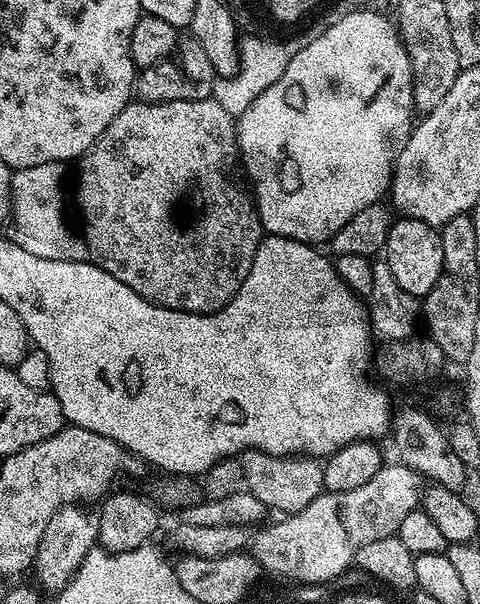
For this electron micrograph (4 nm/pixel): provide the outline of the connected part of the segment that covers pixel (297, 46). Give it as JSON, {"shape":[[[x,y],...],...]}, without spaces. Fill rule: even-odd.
{"shape":[[[323,23],[316,24],[308,29],[306,33],[290,40],[272,40],[260,36],[243,37],[239,43],[240,68],[231,78],[218,78],[214,80],[211,97],[226,112],[235,116],[241,116],[248,107],[267,92],[283,76],[291,63],[292,57],[302,51],[305,47],[320,36],[325,30]]]}

